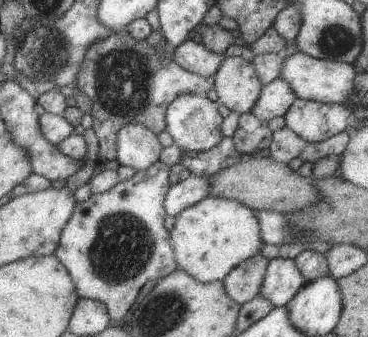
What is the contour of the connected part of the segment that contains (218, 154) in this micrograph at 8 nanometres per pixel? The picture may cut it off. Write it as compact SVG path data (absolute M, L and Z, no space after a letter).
M222 137L213 148L201 152L181 151L179 163L194 176L209 176L235 164L241 158L232 139Z

